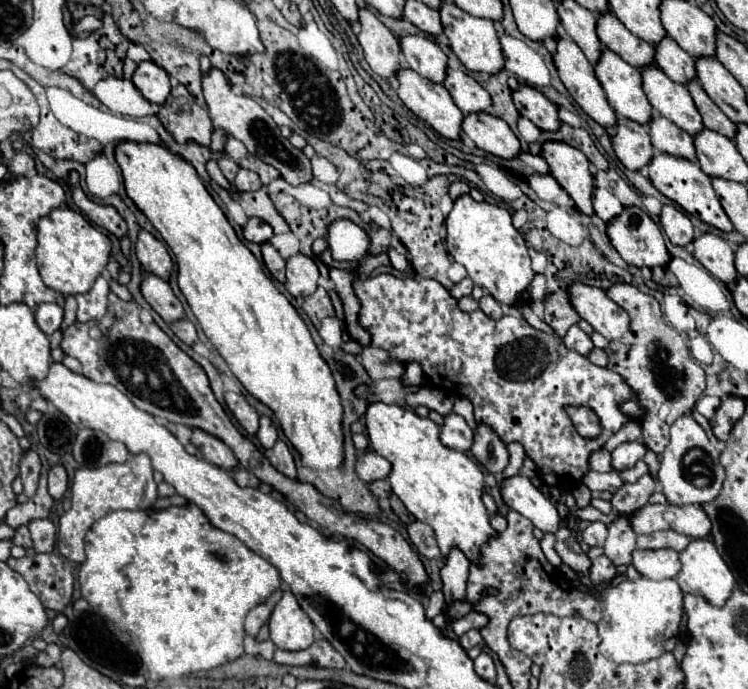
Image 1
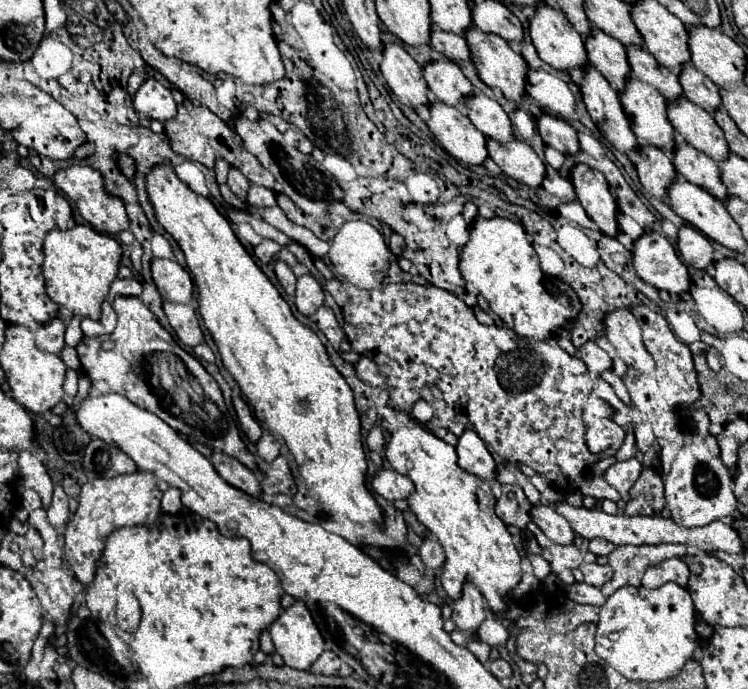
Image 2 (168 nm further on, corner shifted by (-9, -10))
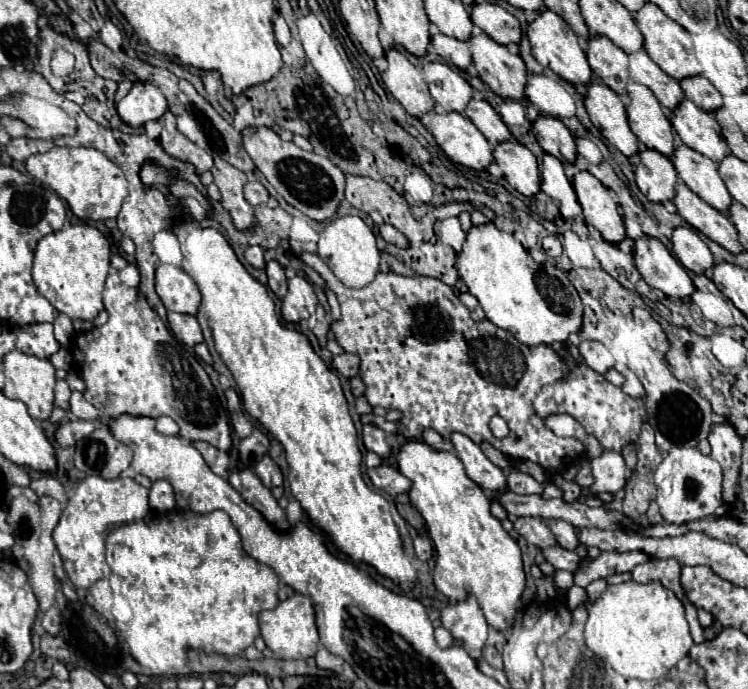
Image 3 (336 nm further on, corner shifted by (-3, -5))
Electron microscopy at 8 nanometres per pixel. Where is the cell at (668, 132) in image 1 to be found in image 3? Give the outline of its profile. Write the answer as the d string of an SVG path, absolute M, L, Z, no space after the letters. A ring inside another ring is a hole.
M680 145L676 147L672 155L674 169L678 171L680 179L708 205L718 209L720 213L728 215L728 207L732 203L732 197L724 185L724 181L718 175L718 165L704 157L702 153Z

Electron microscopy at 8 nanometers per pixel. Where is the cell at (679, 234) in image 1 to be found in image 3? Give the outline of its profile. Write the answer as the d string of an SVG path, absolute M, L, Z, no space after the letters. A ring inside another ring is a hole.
M676 227L672 235L672 245L678 261L694 273L706 273L706 269L714 265L708 245L690 227Z

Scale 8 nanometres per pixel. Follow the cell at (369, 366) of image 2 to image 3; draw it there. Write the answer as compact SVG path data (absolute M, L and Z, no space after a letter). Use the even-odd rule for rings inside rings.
M342 353L332 359L332 365L344 377L356 377L360 373L360 357L352 353Z

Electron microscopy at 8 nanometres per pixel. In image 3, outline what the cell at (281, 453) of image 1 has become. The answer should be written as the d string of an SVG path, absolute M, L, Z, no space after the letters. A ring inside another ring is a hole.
M264 455L262 461L256 465L256 475L264 483L264 487L268 487L268 489L282 485L280 467L270 459L270 455Z

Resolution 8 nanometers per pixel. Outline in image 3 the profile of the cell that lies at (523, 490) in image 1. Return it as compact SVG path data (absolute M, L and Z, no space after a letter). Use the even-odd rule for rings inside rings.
M544 519L544 523L550 527L550 531L556 535L556 541L560 547L574 551L578 545L578 535L574 531L574 527L566 521L558 521L558 519Z

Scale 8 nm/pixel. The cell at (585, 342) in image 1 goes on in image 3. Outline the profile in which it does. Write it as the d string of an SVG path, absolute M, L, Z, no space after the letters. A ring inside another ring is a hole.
M582 341L578 345L578 351L584 357L586 365L592 367L596 373L606 373L610 367L614 367L614 359L608 355L600 341Z

